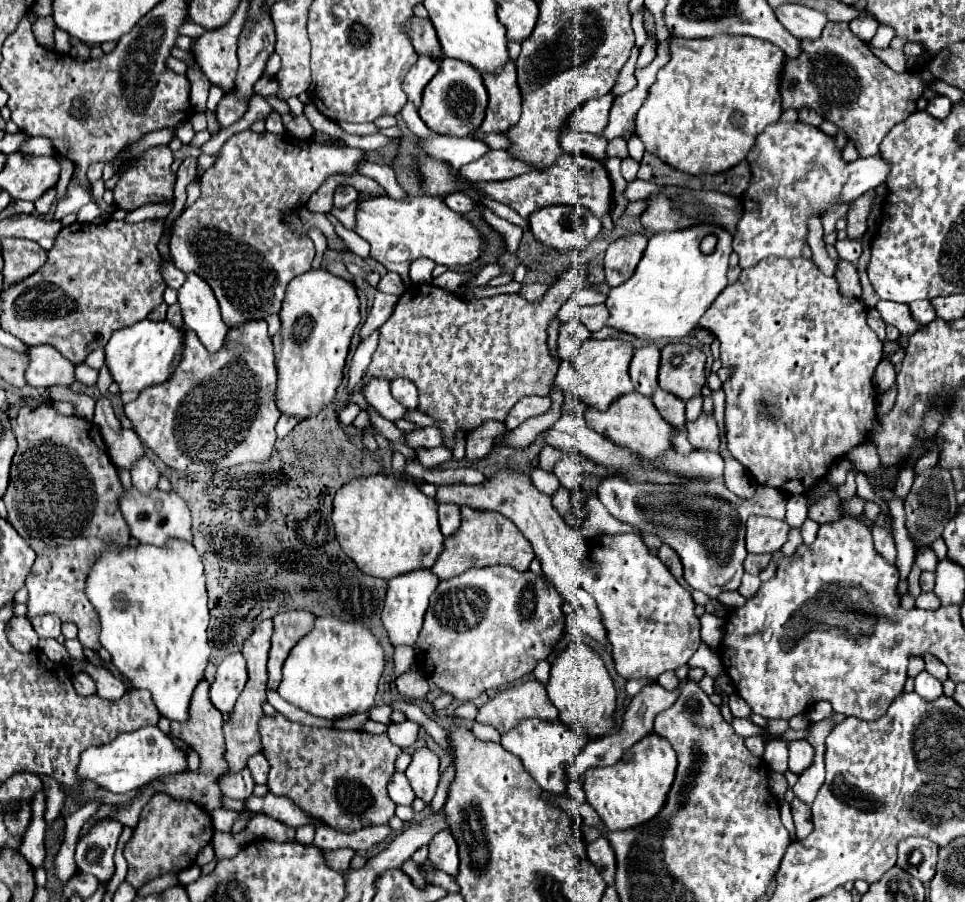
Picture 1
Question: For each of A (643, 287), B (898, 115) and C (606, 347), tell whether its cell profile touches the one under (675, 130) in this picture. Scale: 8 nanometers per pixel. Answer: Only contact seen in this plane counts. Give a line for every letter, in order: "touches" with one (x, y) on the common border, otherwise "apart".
A: apart
B: touches (778, 85)
C: apart

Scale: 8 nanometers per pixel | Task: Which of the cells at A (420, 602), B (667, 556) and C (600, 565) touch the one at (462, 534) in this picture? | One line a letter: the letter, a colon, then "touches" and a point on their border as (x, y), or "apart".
A: touches (435, 574)
B: apart
C: apart

